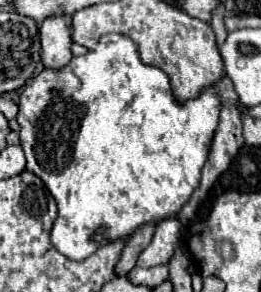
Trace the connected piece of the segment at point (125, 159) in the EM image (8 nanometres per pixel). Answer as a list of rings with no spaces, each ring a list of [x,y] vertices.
[[[105,35],[105,37],[101,37],[99,45],[93,51],[89,51],[87,55],[81,55],[81,57],[73,57],[69,61],[69,65],[63,67],[61,71],[43,69],[37,77],[33,77],[23,87],[23,93],[19,97],[17,121],[21,125],[19,135],[21,135],[21,147],[23,147],[25,157],[27,157],[27,169],[33,171],[45,183],[45,187],[49,189],[49,193],[57,201],[57,219],[55,219],[53,229],[51,229],[51,245],[59,253],[69,257],[71,261],[85,261],[97,251],[97,247],[111,243],[111,241],[117,241],[117,239],[131,237],[141,225],[159,223],[159,221],[175,217],[181,211],[181,207],[189,201],[189,197],[193,195],[193,191],[201,183],[201,169],[207,161],[211,137],[213,137],[215,125],[219,121],[219,93],[215,87],[209,87],[197,99],[179,103],[171,91],[169,77],[161,69],[145,65],[139,57],[137,45],[127,35]]]

